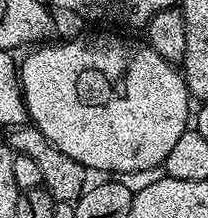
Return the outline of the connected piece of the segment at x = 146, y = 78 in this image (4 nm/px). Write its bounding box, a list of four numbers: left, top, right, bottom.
[18,38,189,175]

